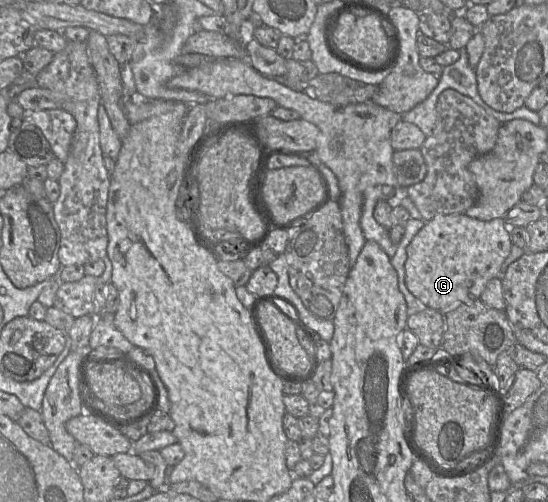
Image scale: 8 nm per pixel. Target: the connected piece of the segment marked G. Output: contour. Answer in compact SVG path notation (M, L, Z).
M465 214L437 215L407 246L405 285L426 307L444 315L456 305L480 302L488 281L500 275L511 247L510 228L503 218L482 221Z

